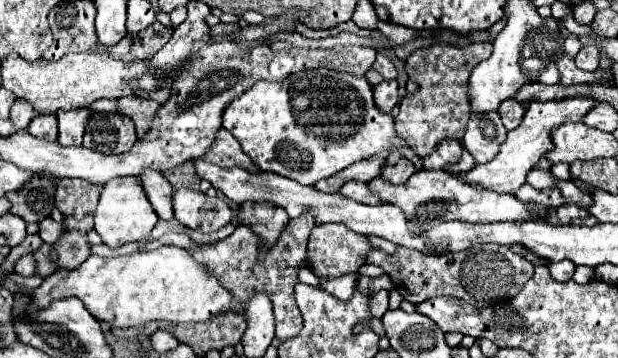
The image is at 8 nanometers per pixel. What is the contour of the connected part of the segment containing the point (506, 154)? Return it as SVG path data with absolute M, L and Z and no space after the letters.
M573 97L573 99L563 99L563 101L535 101L527 107L521 123L517 129L507 131L507 139L501 143L499 153L495 159L491 159L485 165L475 165L473 169L459 173L457 177L463 183L469 185L479 185L483 189L489 191L497 191L497 193L515 193L527 179L527 173L537 165L539 157L545 155L547 151L551 151L553 143L551 143L551 127L557 127L559 123L565 121L581 121L581 115L585 115L591 109L593 99L587 97Z

